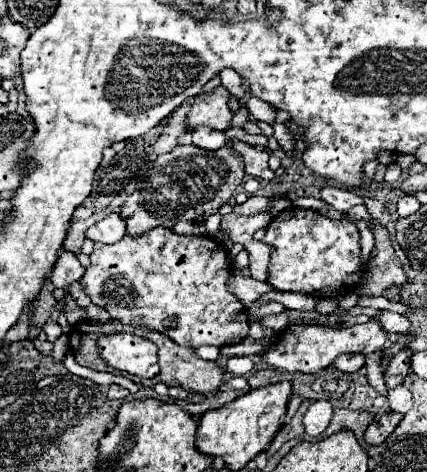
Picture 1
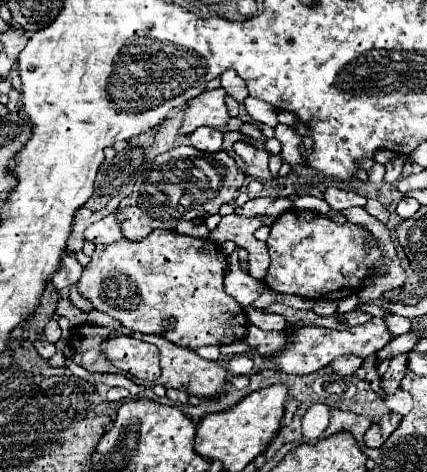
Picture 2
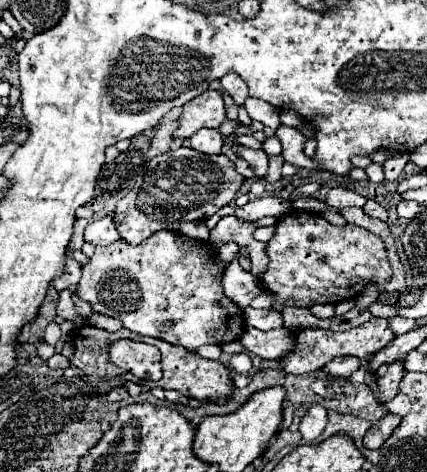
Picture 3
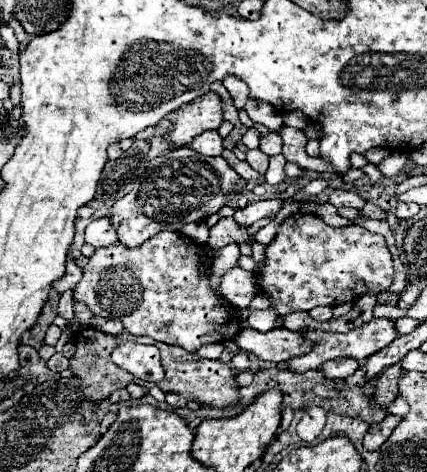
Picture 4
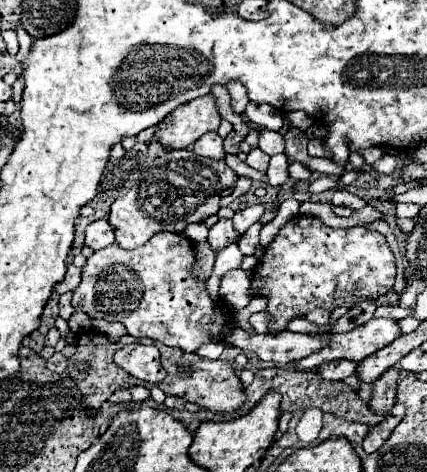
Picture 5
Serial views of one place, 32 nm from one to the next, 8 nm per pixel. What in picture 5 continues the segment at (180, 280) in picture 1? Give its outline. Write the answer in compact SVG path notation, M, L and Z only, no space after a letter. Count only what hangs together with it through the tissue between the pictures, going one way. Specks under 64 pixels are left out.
M158 232L134 250L106 246L94 252L82 268L82 282L72 292L72 308L82 308L96 320L122 322L134 338L152 338L184 352L196 352L200 344L230 334L234 320L224 304L212 302L206 284L190 276L192 264L192 242L184 234Z

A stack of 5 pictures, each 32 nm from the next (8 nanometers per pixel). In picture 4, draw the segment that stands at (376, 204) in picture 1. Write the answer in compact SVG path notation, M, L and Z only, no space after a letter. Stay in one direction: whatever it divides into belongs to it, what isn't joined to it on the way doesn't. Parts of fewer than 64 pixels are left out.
M366 202L364 208L360 210L360 216L362 216L362 218L378 218L378 220L384 220L384 218L386 218L386 212L384 212L382 208L378 208L376 204Z

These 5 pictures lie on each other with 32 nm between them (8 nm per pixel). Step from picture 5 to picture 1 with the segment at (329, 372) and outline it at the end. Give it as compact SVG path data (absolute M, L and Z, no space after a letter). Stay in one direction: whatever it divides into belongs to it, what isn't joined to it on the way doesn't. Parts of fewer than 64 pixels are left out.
M344 354L344 356L338 356L332 366L340 372L352 374L352 372L358 372L364 366L364 356L362 354Z

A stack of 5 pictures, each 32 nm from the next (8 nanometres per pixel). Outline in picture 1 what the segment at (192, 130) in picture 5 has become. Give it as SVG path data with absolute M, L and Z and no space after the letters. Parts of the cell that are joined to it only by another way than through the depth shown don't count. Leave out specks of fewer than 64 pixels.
M218 86L212 92L204 92L196 96L186 116L186 130L194 130L196 126L202 126L202 124L214 130L226 130L232 120L228 98L230 98L230 92L224 86Z

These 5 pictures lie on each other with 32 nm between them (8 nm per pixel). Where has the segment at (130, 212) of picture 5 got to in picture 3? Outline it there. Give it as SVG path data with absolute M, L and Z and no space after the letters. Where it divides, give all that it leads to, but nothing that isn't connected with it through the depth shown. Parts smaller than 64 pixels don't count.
M180 146L150 160L148 170L138 178L134 188L116 204L114 222L126 244L140 244L158 230L178 230L182 222L206 220L222 206L236 198L244 178L224 156L208 156Z

